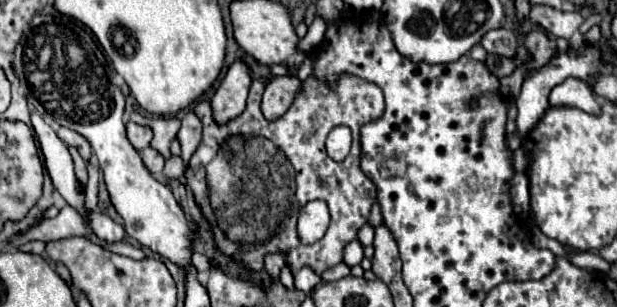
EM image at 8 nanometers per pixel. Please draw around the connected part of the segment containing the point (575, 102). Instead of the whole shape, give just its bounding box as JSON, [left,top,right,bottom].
[549,77,601,115]

